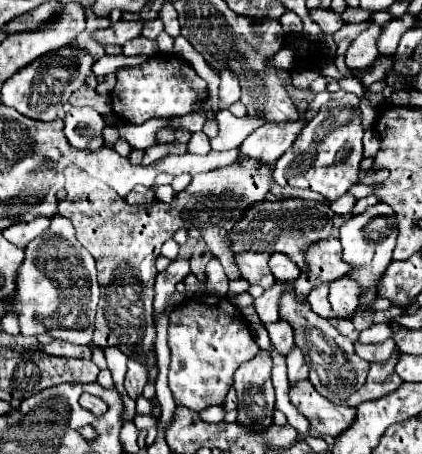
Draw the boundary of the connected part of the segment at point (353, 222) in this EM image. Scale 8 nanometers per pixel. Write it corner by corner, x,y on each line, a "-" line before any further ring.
374,204
370,208
366,208
362,214
352,216
348,222
344,222
340,226
339,240
342,245
342,258
346,264
352,266
352,270
346,274
348,278
356,278
356,282
360,282
360,300
364,302
364,296
368,296
368,292
372,290
372,294
376,294
376,290
380,288
380,278
384,276
384,270
388,268
388,264
392,262
392,250
396,246
396,236
398,236
398,226
396,226
396,216
392,212
392,208
388,208
388,204

